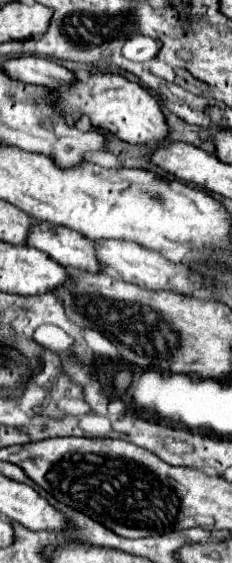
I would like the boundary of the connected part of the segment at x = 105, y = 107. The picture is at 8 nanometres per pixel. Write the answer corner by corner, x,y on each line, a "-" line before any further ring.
94,74
88,82
74,82
70,88
58,90
60,110
68,120
78,120
82,114
88,114
92,124
116,134
120,140
130,144
158,146
170,134
170,126
160,110
158,100
144,90
140,84
130,82
116,74

